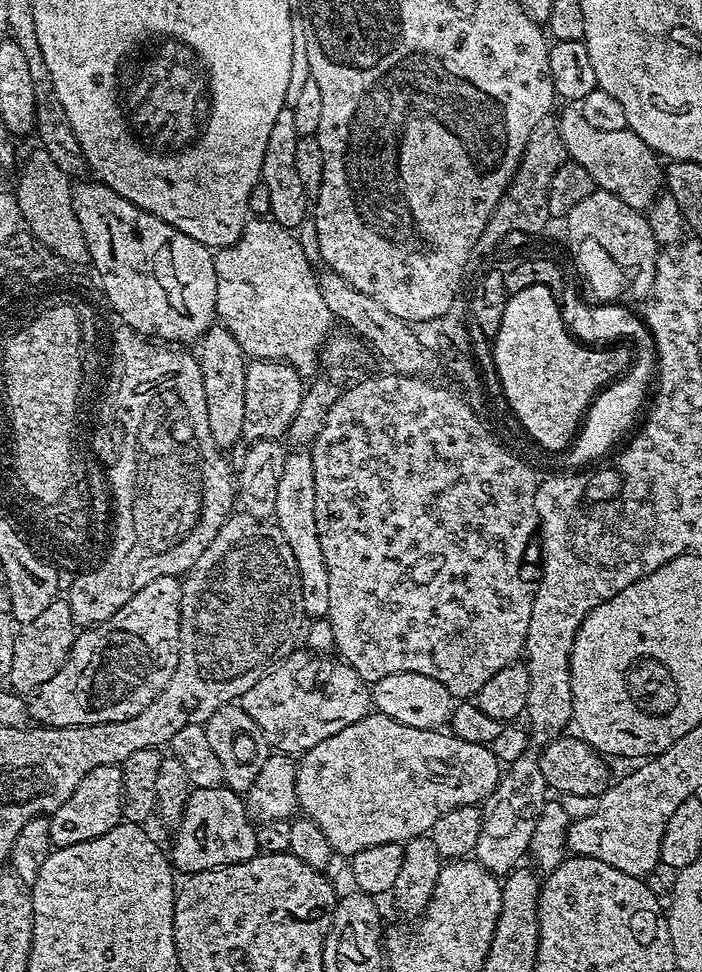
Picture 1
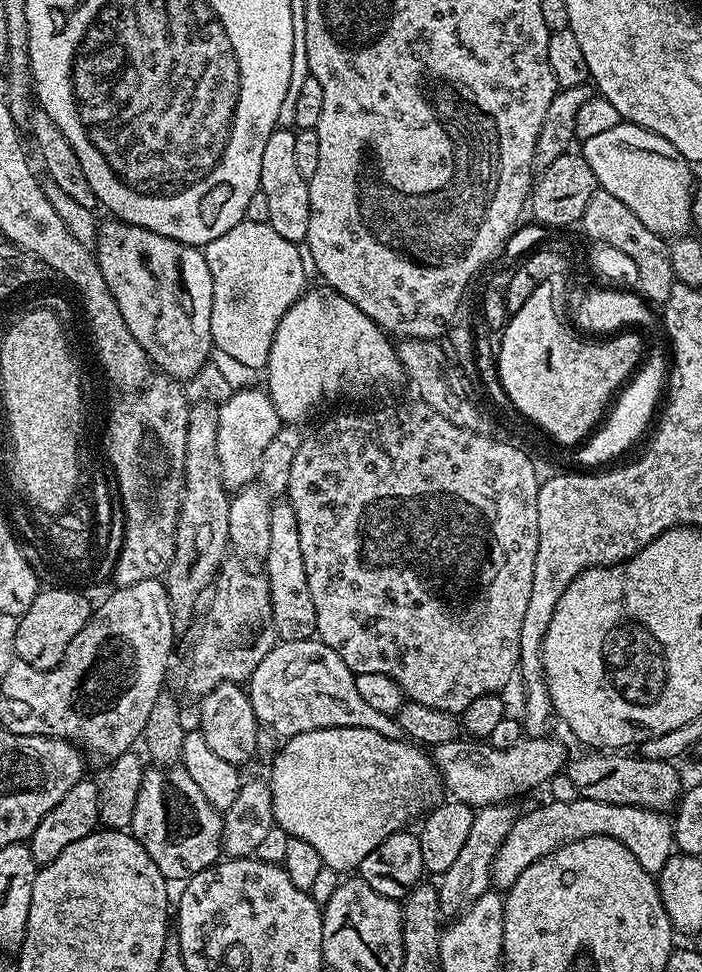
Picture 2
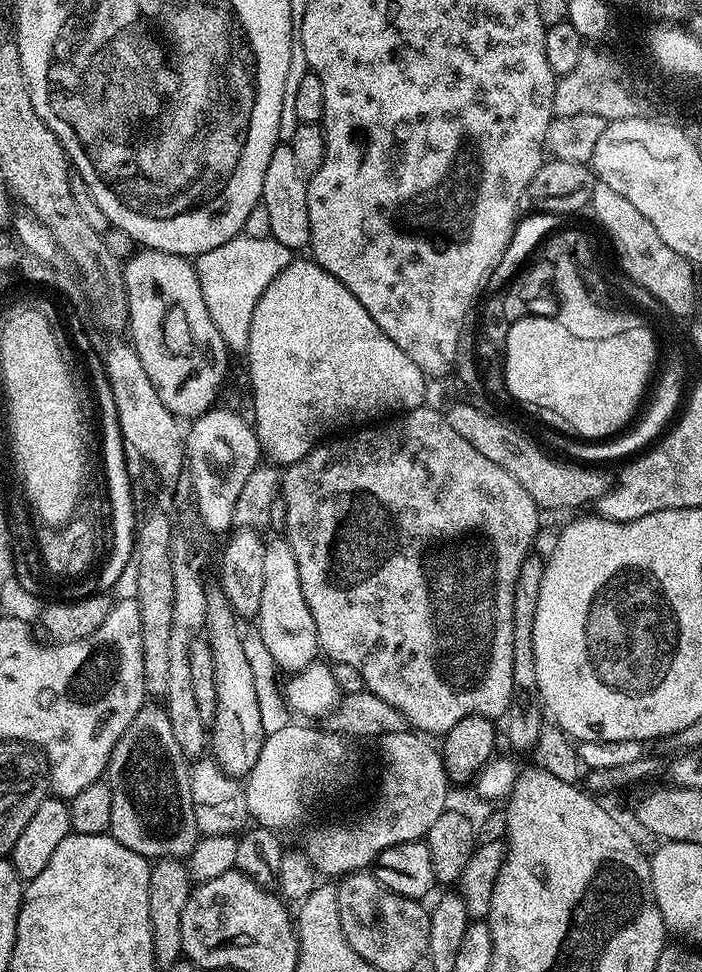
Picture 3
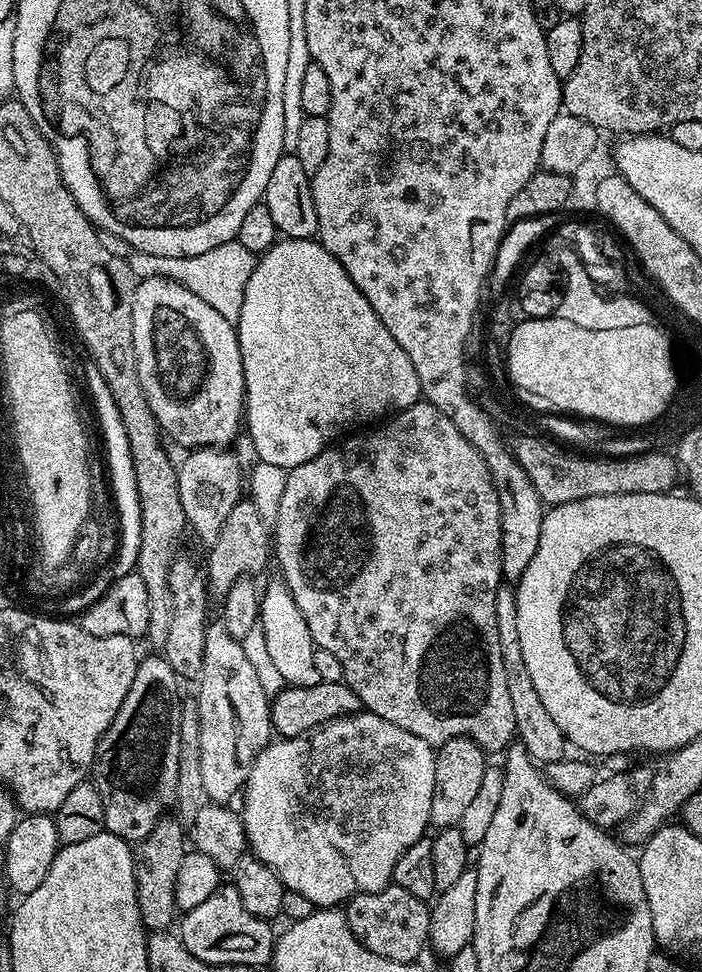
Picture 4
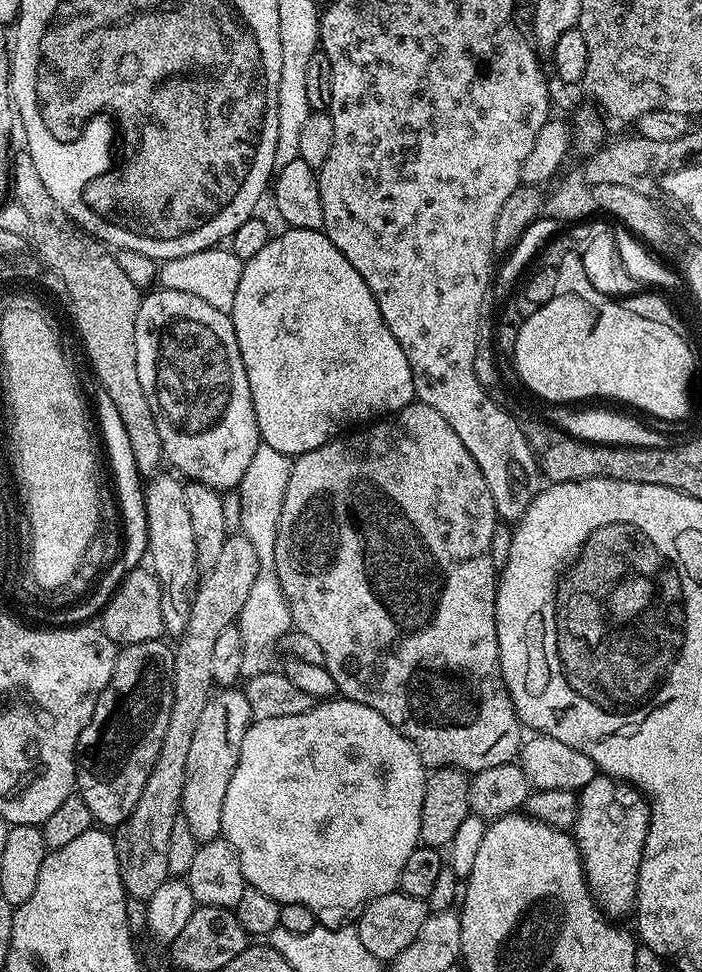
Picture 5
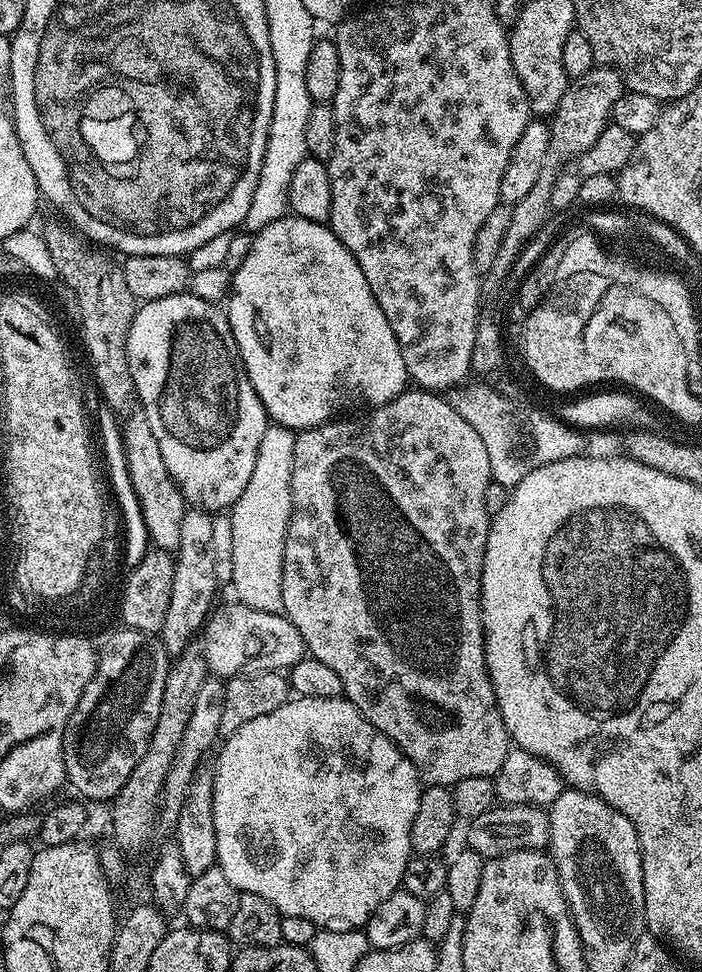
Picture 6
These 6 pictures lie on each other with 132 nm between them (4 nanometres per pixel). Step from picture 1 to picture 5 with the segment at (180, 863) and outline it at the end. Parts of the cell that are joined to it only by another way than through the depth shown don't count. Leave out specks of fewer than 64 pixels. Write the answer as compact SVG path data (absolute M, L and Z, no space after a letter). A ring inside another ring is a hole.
M163 639L138 642L137 644L121 647L117 651L114 674L110 678L106 690L100 692L98 702L94 706L94 714L90 718L86 730L82 730L82 734L78 738L75 791L82 798L82 802L86 802L86 806L90 806L93 821L108 830L119 828L120 825L126 822L126 818L130 818L130 814L134 814L134 806L138 806L138 798L142 798L142 786L146 786L146 778L150 778L150 770L154 770L158 750L162 750L162 738L166 738L166 725L170 723L170 706L174 706L174 662L172 661L173 649L169 646L167 648L164 643Z

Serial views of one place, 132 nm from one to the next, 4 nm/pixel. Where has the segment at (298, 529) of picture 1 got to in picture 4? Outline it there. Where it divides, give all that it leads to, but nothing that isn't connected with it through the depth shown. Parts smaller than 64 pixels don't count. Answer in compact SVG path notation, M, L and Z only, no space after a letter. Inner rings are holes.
M275 579L268 585L263 585L258 625L266 638L266 650L270 654L270 662L274 662L275 668L281 672L285 685L293 688L314 686L321 680L314 666L317 647L312 643L310 626L306 626L306 618L302 618L302 610L298 610L298 602L294 602L294 594L290 594L288 585L283 579Z

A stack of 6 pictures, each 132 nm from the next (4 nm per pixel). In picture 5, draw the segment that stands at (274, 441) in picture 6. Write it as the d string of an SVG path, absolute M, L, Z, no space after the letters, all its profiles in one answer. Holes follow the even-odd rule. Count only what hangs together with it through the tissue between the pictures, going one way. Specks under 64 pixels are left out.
M263 442L254 450L254 458L250 466L246 466L246 474L242 474L239 486L241 496L241 524L239 531L250 538L254 550L258 554L260 573L254 578L254 587L246 594L246 603L242 605L238 627L247 656L242 662L241 677L257 676L273 671L272 644L289 633L293 627L290 606L282 594L282 586L278 582L276 563L274 562L274 542L278 542L278 522L282 514L282 498L286 498L286 482L290 482L290 470L293 457L274 450L274 446L266 446Z

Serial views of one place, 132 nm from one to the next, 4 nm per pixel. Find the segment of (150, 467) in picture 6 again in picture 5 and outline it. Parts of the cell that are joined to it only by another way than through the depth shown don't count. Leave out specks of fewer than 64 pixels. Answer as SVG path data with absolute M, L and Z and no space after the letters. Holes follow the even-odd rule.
M167 471L151 477L144 488L144 513L148 531L146 560L151 571L156 573L160 589L164 591L162 622L165 633L169 637L172 635L173 638L179 638L190 622L192 593L198 587L198 577L202 569L196 564L198 550L194 550L194 530L186 506L185 481L179 475Z

